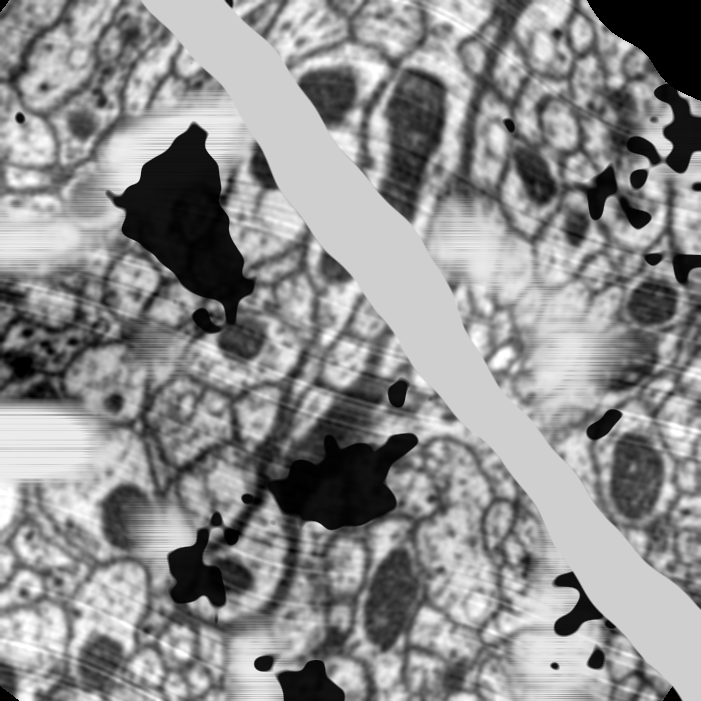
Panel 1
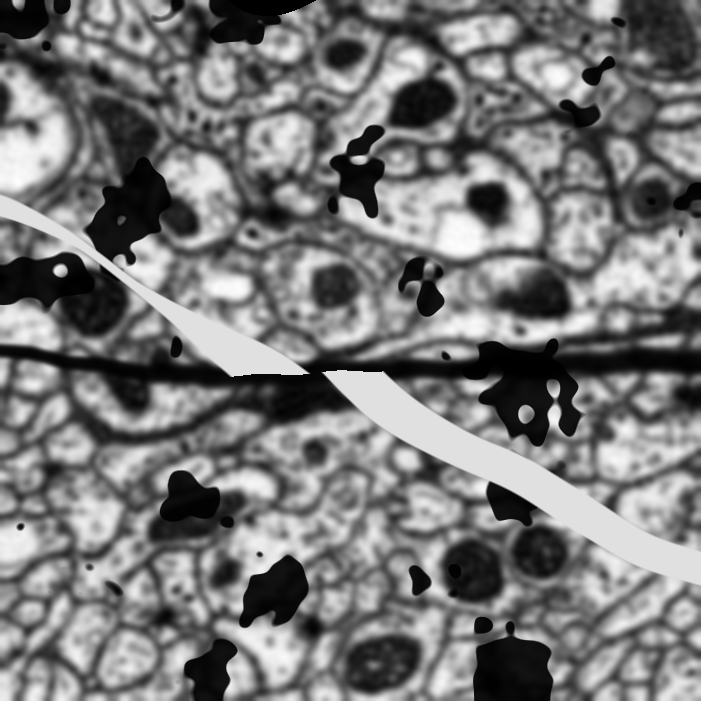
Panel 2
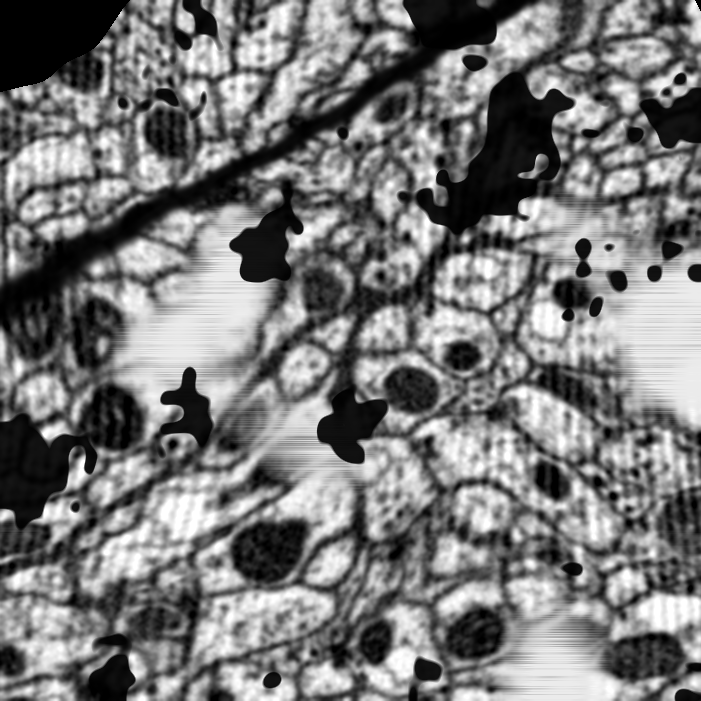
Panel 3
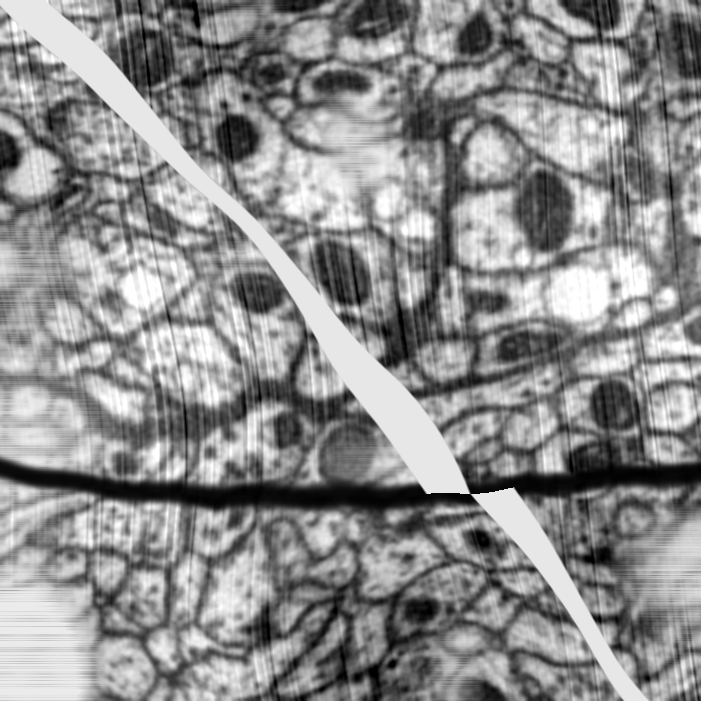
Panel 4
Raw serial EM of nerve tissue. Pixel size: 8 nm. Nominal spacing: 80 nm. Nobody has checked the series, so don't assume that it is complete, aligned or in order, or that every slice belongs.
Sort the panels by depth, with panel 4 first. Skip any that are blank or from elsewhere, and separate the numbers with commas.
4, 3, 1, 2

